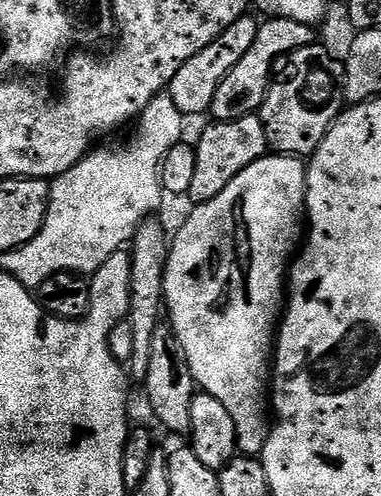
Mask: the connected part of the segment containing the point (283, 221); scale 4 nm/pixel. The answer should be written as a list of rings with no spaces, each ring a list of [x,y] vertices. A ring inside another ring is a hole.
[[[268,153],[263,158],[253,161],[249,169],[237,173],[213,201],[192,206],[191,216],[179,227],[179,232],[174,232],[169,243],[167,253],[167,272],[165,273],[165,315],[169,320],[169,326],[175,332],[177,341],[181,341],[181,349],[185,349],[185,357],[189,361],[189,369],[193,373],[196,384],[206,394],[217,397],[229,409],[229,417],[233,417],[233,425],[237,425],[237,441],[239,451],[247,457],[262,456],[267,438],[271,436],[272,420],[269,418],[269,380],[273,375],[273,336],[281,323],[281,312],[285,307],[285,284],[289,279],[289,264],[296,254],[301,243],[301,231],[299,235],[299,222],[305,219],[305,204],[307,202],[307,168],[302,158],[293,155],[280,155]]]

